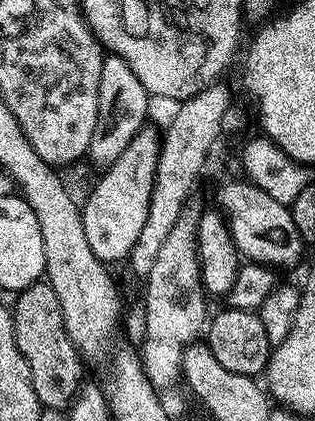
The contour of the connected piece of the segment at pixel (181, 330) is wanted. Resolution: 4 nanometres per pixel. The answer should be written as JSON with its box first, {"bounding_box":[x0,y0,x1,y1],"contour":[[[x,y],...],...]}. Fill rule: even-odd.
{"bounding_box":[140,205,208,392],"contour":[[[187,205],[179,213],[177,220],[172,224],[172,230],[168,232],[168,238],[164,244],[160,244],[160,254],[156,256],[156,264],[152,264],[152,272],[144,280],[146,286],[146,339],[140,349],[140,361],[148,380],[154,385],[154,389],[165,392],[169,386],[179,385],[182,378],[182,357],[187,346],[195,341],[203,333],[208,322],[206,314],[207,295],[202,288],[202,274],[198,264],[198,219],[200,210]]]}

